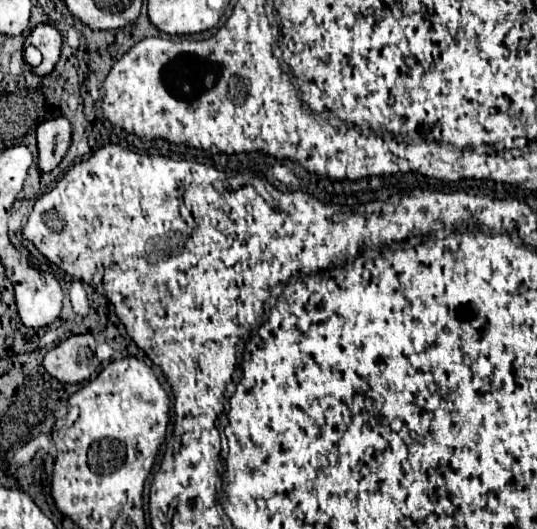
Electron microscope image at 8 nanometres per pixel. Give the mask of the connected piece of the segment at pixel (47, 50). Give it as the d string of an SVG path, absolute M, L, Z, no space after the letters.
M41 23L31 29L31 33L25 39L25 45L35 45L43 53L43 63L33 69L37 75L47 75L53 71L53 67L59 61L61 55L61 45L63 45L63 35L49 23Z

